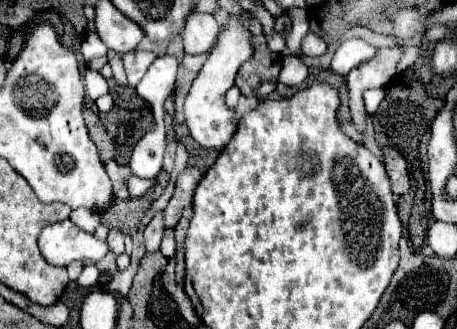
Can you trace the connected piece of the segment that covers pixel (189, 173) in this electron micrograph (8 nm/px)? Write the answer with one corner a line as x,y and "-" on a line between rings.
187,167
185,171
179,173
177,183
175,183
175,193
173,193
169,205
165,207
165,225
169,225
169,227
177,225
183,207
193,203
193,195
195,195
195,189
201,179
203,179
203,173
197,167

